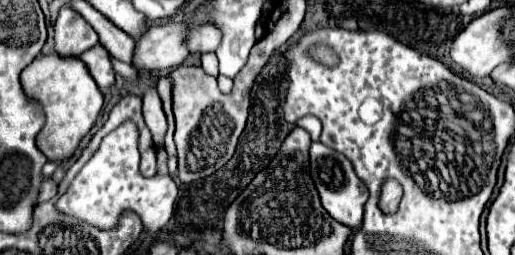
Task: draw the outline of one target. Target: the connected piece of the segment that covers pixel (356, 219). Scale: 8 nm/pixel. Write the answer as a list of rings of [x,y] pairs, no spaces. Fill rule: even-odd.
[[[313,142],[311,144],[311,178],[315,182],[319,196],[321,196],[321,204],[331,214],[331,218],[349,226],[351,230],[359,230],[363,224],[365,202],[369,200],[369,190],[357,178],[351,160],[321,142]]]

